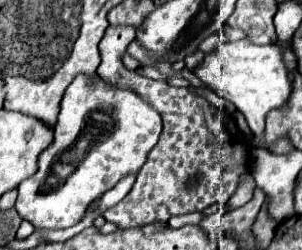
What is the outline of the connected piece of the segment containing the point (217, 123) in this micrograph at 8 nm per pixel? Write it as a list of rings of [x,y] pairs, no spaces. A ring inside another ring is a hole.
[[[110,25],[106,29],[106,35],[100,41],[102,63],[98,67],[98,75],[112,87],[128,89],[140,95],[160,113],[164,127],[160,135],[160,147],[148,153],[146,165],[138,171],[130,193],[104,213],[104,219],[116,223],[120,229],[168,221],[172,215],[204,211],[214,203],[226,203],[234,195],[240,175],[250,165],[250,155],[246,151],[242,133],[234,125],[228,111],[216,109],[208,99],[196,95],[190,89],[174,87],[166,81],[146,79],[124,67],[122,55],[135,37],[136,31],[130,27]],[[192,175],[198,175],[200,181],[194,189],[186,189]]]

